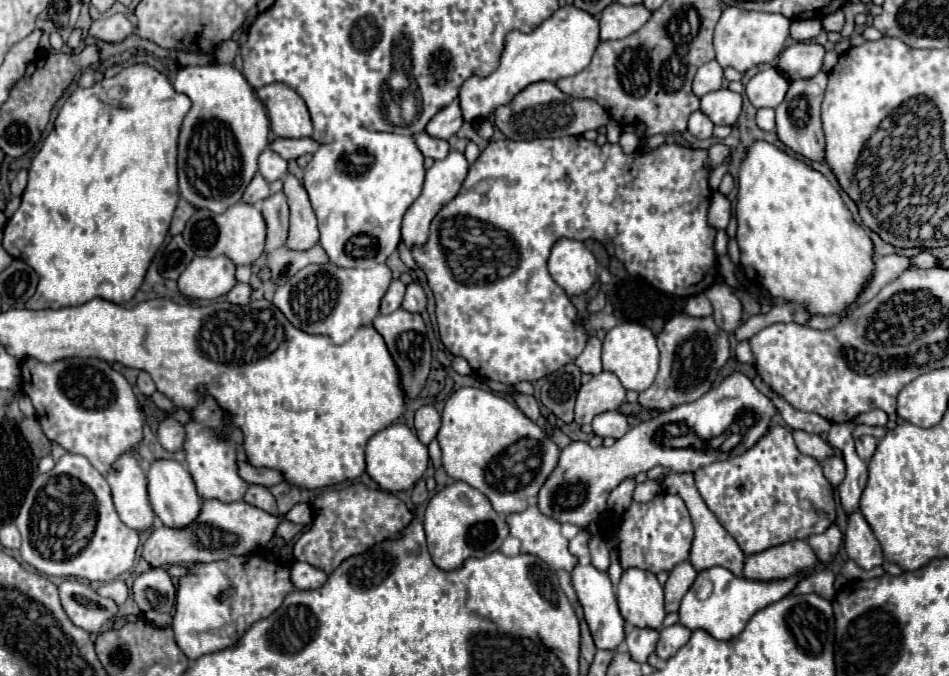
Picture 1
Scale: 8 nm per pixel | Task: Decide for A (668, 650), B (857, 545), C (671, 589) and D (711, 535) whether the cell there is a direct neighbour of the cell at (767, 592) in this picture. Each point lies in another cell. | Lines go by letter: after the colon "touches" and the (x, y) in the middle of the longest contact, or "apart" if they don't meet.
A: touches (685, 626)
B: apart
C: touches (682, 599)
D: touches (724, 568)

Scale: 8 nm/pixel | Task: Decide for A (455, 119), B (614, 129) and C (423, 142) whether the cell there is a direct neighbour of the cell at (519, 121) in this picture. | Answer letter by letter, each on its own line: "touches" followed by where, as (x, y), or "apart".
A: apart
B: touches (607, 122)
C: apart

